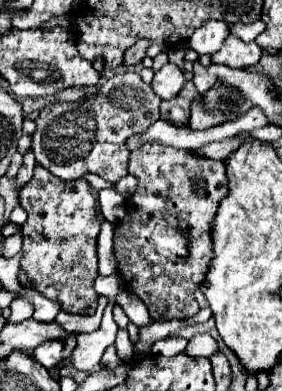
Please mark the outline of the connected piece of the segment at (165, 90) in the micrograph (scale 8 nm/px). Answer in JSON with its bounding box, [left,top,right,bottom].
[151,63,185,99]

